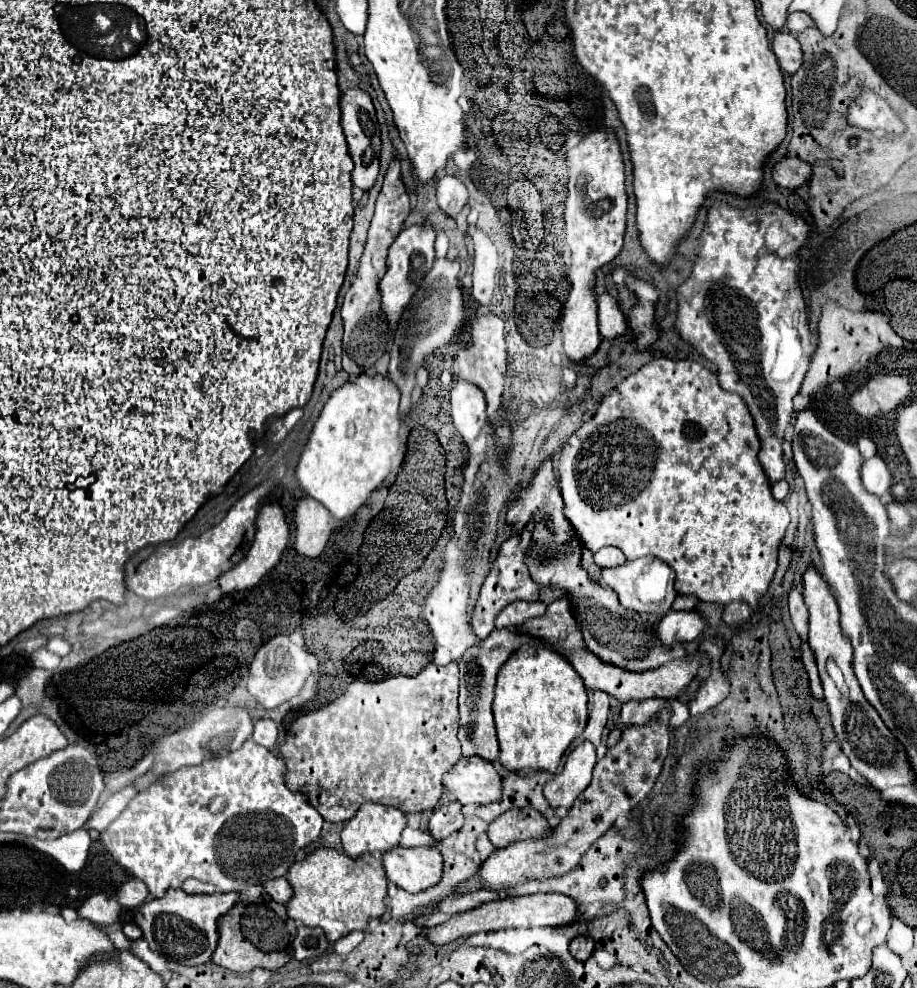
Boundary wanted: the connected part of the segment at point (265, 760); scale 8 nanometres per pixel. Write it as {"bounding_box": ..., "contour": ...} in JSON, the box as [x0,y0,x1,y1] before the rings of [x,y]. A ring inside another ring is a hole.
{"bounding_box":[100,739,324,897],"contour":[[[248,739],[238,751],[232,751],[228,753],[226,757],[216,757],[216,759],[208,759],[196,767],[182,767],[180,771],[176,773],[170,773],[164,777],[164,781],[160,783],[154,783],[150,789],[138,793],[130,803],[128,807],[100,833],[100,841],[104,843],[104,847],[108,849],[108,853],[114,857],[114,861],[124,867],[128,873],[132,873],[136,879],[144,881],[150,895],[152,897],[164,897],[164,893],[168,889],[180,889],[182,883],[188,879],[188,877],[196,877],[204,883],[212,883],[214,887],[218,887],[220,893],[228,893],[228,891],[242,891],[250,885],[260,885],[264,881],[270,881],[270,879],[276,879],[276,877],[282,877],[288,873],[290,865],[294,863],[294,853],[298,849],[304,849],[306,845],[310,845],[318,835],[320,835],[320,829],[322,829],[322,823],[324,819],[320,817],[318,811],[314,811],[310,807],[310,803],[304,799],[304,795],[300,793],[292,793],[286,783],[284,783],[284,763],[278,755],[274,755],[272,751],[264,749],[262,745],[254,743],[252,739]]]}

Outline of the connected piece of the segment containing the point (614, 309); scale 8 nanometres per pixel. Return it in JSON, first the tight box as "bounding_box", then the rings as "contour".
{"bounding_box":[598,295,626,339],"contour":[[[612,295],[598,297],[598,329],[604,339],[616,339],[626,333],[626,319]]]}

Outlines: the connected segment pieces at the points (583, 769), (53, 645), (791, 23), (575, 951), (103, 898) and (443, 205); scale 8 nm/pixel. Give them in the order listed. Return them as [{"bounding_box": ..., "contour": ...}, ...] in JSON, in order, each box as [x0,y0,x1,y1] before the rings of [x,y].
[{"bounding_box":[544,743,596,809],"contour":[[[580,743],[566,759],[562,773],[550,779],[544,787],[544,797],[552,809],[572,807],[574,799],[588,787],[596,765],[596,749],[592,743]]]},{"bounding_box":[46,637,72,657],"contour":[[[52,637],[52,639],[48,641],[46,649],[48,649],[48,651],[52,651],[52,653],[56,653],[56,655],[60,655],[60,657],[64,657],[64,655],[68,655],[68,653],[70,653],[72,645],[70,645],[64,637]]]},{"bounding_box":[786,13,812,33],"contour":[[[788,13],[786,27],[790,33],[802,33],[808,27],[812,27],[812,19],[808,19],[808,15],[804,15],[804,13]]]},{"bounding_box":[570,935,594,961],"contour":[[[580,935],[570,941],[570,953],[578,961],[586,961],[594,951],[594,939],[588,935]]]},{"bounding_box":[76,893,124,925],"contour":[[[104,893],[88,897],[76,909],[80,919],[86,919],[86,921],[90,921],[94,925],[112,925],[112,923],[118,921],[122,911],[124,911],[124,907],[118,905],[116,897],[110,897],[110,895],[104,895]]]},{"bounding_box":[436,175,468,215],"contour":[[[444,175],[438,179],[436,187],[436,197],[438,197],[438,207],[448,213],[456,215],[464,209],[468,201],[468,191],[462,181],[458,181],[454,175]]]}]

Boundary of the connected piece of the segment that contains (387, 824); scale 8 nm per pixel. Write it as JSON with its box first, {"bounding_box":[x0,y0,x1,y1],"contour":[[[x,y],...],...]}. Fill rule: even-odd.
{"bounding_box":[342,803,406,859],"contour":[[[364,803],[342,829],[342,849],[352,859],[360,857],[362,853],[376,853],[376,851],[384,853],[398,845],[404,827],[406,827],[406,815],[400,809],[384,807],[380,803]]]}

